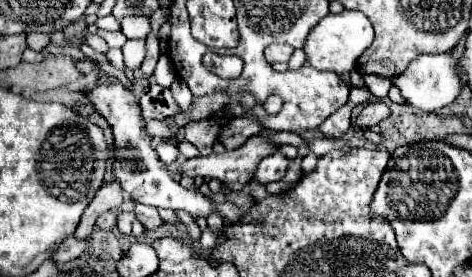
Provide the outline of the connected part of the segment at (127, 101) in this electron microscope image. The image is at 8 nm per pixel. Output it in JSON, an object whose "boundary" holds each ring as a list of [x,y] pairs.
{"boundary":[[[101,80],[97,86],[91,90],[91,102],[97,108],[101,116],[111,124],[113,134],[115,134],[115,164],[113,172],[115,178],[121,182],[123,190],[133,196],[135,202],[155,206],[155,208],[169,208],[169,210],[183,210],[189,212],[193,218],[209,218],[211,212],[217,212],[225,224],[237,224],[243,222],[245,212],[239,210],[239,206],[231,202],[217,202],[211,200],[209,196],[201,194],[199,190],[185,190],[179,182],[171,178],[171,174],[165,170],[165,166],[159,162],[155,150],[151,148],[151,136],[143,128],[143,118],[141,118],[141,108],[135,102],[135,96],[131,94],[129,88],[125,88],[119,80],[113,80],[111,84],[103,84]]]}

